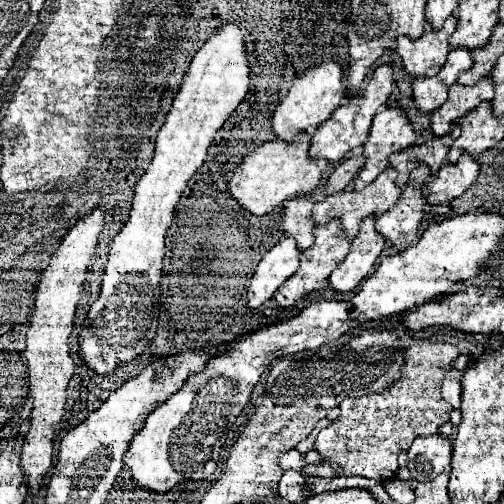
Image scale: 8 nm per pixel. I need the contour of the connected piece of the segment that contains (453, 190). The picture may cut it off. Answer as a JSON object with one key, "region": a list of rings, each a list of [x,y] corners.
{"region":[[[462,154],[456,164],[446,162],[446,164],[432,176],[434,180],[428,182],[428,186],[426,186],[426,188],[428,188],[428,190],[426,190],[428,202],[430,202],[430,204],[442,204],[442,202],[446,202],[446,200],[458,198],[458,196],[464,194],[466,188],[478,178],[478,170],[480,170],[480,166],[478,166],[478,162],[472,158],[472,154]]]}

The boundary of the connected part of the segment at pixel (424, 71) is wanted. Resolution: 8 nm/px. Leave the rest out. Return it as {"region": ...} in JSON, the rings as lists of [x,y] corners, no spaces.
{"region":[[[448,16],[440,30],[428,30],[420,38],[400,36],[398,54],[404,60],[404,68],[412,76],[434,76],[444,66],[450,44],[448,38],[456,30],[456,16]]]}

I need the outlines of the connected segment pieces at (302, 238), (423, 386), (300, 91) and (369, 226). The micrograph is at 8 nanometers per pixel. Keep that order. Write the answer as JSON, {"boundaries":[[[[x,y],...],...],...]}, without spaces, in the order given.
{"boundaries":[[[[298,196],[298,198],[290,200],[284,208],[282,230],[284,230],[284,234],[294,236],[302,250],[312,246],[312,230],[316,226],[312,222],[312,206],[314,206],[314,202],[308,196]]],[[[422,340],[406,348],[400,378],[392,386],[380,394],[346,398],[340,404],[340,416],[318,432],[314,448],[320,454],[320,462],[328,464],[336,476],[358,474],[378,478],[380,482],[392,478],[398,470],[398,454],[408,450],[416,436],[436,434],[450,420],[452,404],[442,398],[440,386],[458,356],[458,348],[444,342]]],[[[322,62],[318,66],[308,68],[304,74],[298,76],[298,82],[288,92],[288,98],[280,102],[272,116],[272,130],[278,138],[292,142],[298,132],[304,132],[308,128],[320,126],[324,120],[330,118],[330,114],[342,104],[344,98],[344,70],[338,62]]],[[[376,216],[366,218],[360,224],[360,232],[352,240],[348,256],[330,274],[328,282],[330,282],[330,288],[334,288],[336,292],[352,292],[360,284],[360,280],[370,274],[378,256],[382,254],[386,240],[374,228],[374,222],[376,222]]]]}

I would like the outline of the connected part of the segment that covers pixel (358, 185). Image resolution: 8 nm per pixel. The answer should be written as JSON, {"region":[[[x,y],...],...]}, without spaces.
{"region":[[[384,106],[372,120],[370,136],[366,142],[366,164],[354,178],[354,188],[362,190],[386,166],[392,152],[400,152],[416,142],[416,132],[408,116],[398,106]]]}

